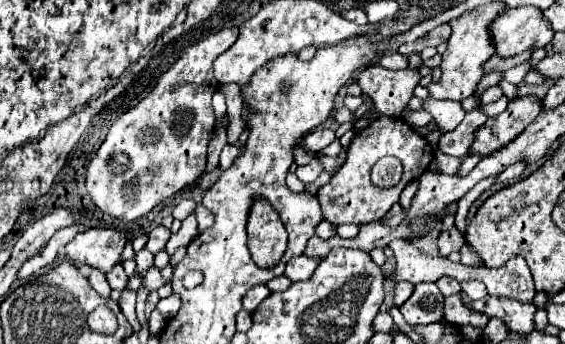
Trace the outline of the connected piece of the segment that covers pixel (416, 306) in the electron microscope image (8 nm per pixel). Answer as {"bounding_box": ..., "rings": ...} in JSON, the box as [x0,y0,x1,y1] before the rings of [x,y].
{"bounding_box":[400,282,444,326],"rings":[[[420,282],[400,312],[410,326],[438,322],[444,316],[444,294],[434,282]]]}

